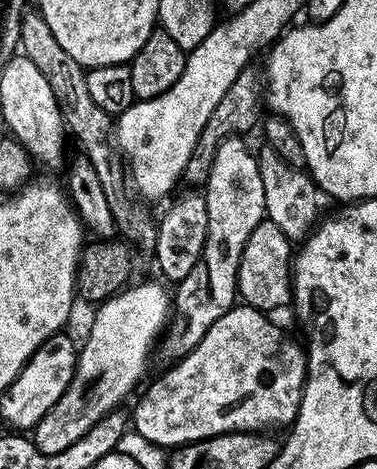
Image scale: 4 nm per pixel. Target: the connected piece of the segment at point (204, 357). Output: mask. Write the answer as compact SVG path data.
M237 305L227 311L222 317L218 317L218 321L214 321L214 325L210 325L210 329L206 329L206 333L202 337L202 341L198 341L198 345L183 359L175 360L171 364L172 367L165 375L160 376L148 388L143 388L144 396L136 403L136 408L130 411L131 426L142 437L146 437L146 441L154 441L154 445L165 449L175 449L183 447L185 443L197 443L203 439L209 439L215 435L225 435L231 431L259 431L261 433L271 432L271 427L287 428L296 419L298 409L301 407L301 397L303 395L305 377L307 375L307 352L303 346L295 343L282 328L276 323L271 323L269 316L265 312L260 311L257 307L247 305Z

